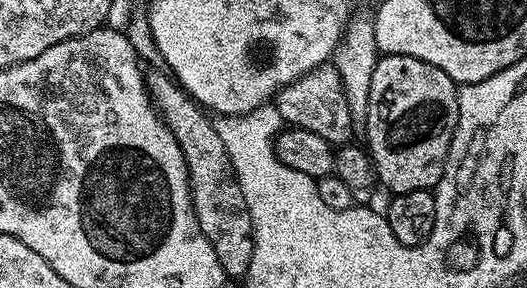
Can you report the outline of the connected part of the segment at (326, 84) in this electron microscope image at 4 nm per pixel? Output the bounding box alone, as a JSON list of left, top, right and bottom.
[276,63,356,147]

